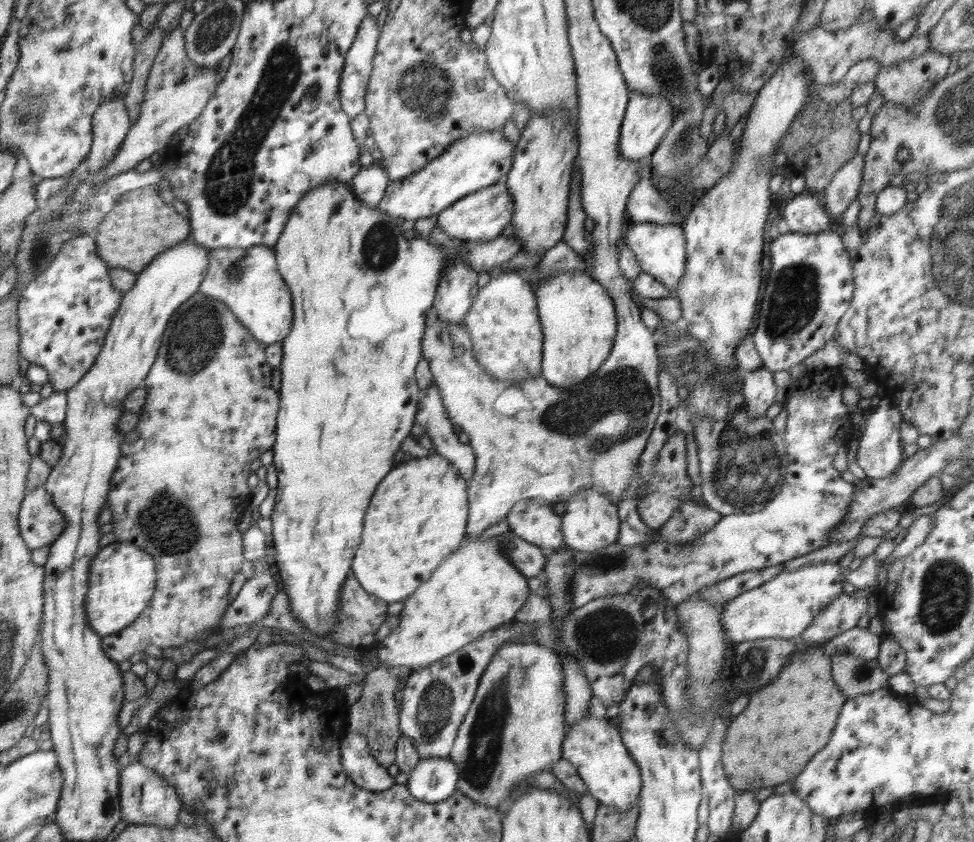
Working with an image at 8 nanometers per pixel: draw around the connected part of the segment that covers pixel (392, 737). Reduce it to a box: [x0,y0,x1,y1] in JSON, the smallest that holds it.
[347,669,402,769]

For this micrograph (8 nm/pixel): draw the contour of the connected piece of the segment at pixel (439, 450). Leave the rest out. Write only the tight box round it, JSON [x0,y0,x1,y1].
[415,380,475,482]

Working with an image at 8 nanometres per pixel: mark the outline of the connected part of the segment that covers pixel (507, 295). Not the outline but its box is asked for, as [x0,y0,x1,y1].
[464,270,544,384]

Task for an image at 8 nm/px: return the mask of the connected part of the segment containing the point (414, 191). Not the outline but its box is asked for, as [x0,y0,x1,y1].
[376,129,515,221]

